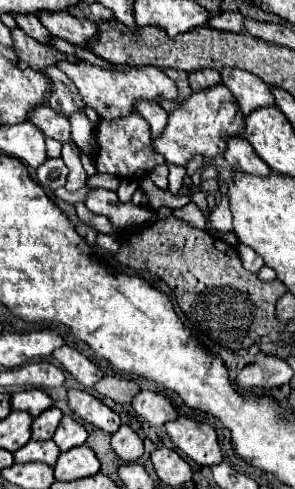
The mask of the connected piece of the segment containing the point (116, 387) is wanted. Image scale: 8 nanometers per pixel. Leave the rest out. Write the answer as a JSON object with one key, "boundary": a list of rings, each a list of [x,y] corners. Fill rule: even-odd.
{"boundary":[[[104,376],[96,386],[94,390],[100,394],[100,396],[106,396],[114,402],[120,402],[120,404],[130,404],[132,398],[140,392],[138,384],[132,382],[132,380],[122,380],[122,378],[116,378],[116,376]]]}

